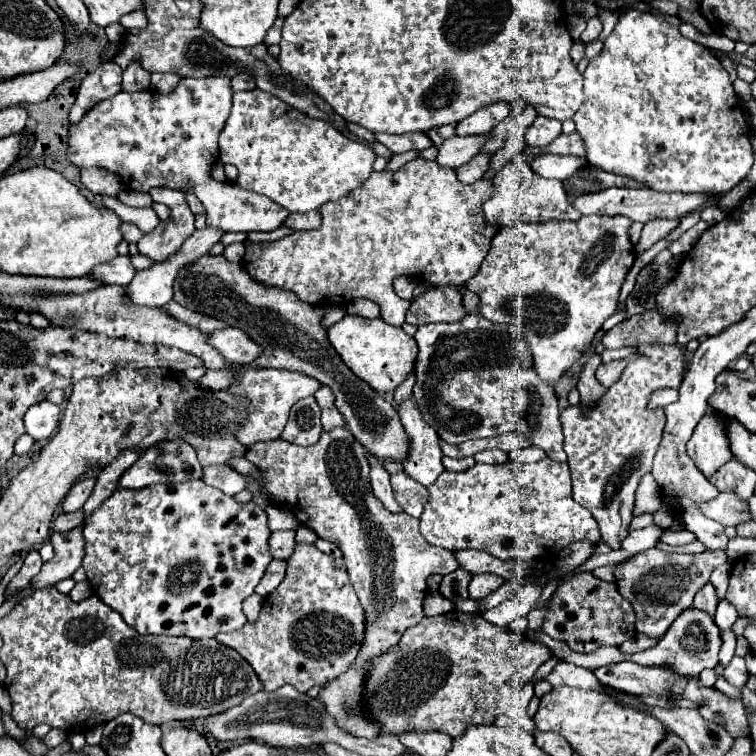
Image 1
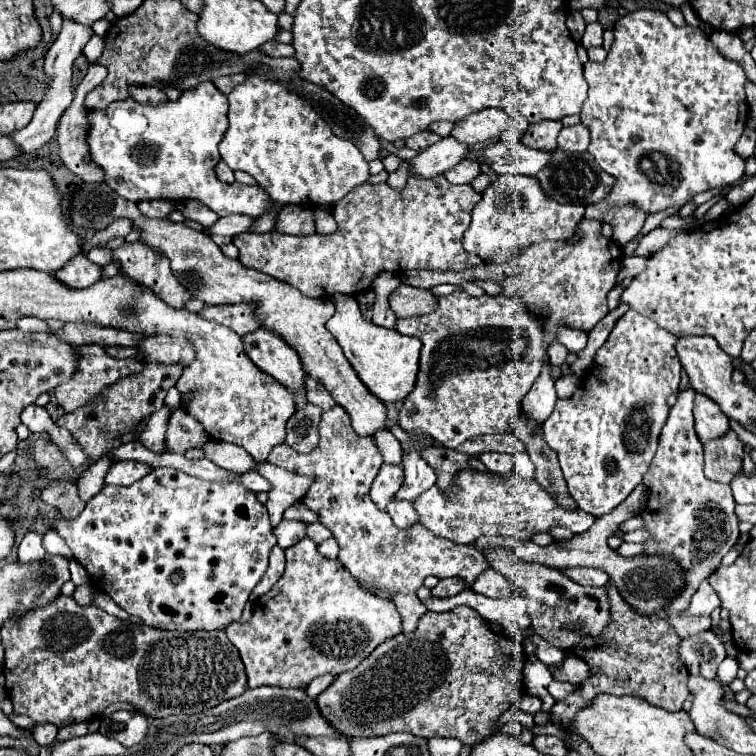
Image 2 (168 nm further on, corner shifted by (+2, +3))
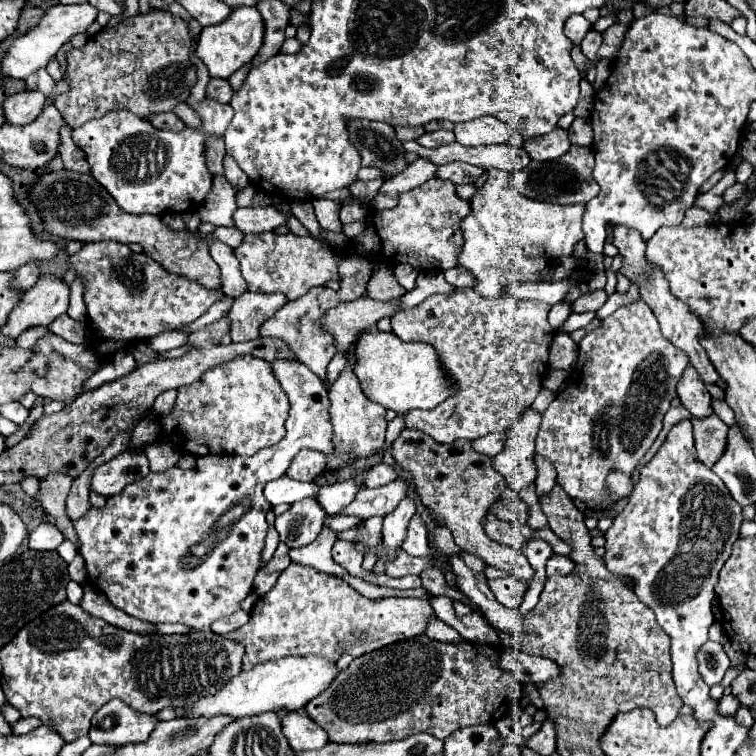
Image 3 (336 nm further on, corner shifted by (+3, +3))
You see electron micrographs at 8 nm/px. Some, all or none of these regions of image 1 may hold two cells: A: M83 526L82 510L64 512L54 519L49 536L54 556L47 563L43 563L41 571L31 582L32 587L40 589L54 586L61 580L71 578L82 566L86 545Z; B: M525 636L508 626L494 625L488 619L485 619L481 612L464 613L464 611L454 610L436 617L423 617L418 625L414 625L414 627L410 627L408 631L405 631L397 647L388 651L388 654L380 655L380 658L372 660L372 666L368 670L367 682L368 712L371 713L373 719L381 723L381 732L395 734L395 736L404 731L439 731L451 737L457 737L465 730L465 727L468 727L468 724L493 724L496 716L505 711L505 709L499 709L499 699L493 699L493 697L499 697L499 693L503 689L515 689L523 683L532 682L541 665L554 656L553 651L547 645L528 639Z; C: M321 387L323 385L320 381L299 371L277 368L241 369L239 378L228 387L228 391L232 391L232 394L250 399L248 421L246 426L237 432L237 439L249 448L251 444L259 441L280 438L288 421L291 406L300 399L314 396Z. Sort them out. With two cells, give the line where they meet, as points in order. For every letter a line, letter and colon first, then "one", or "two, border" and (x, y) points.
A: two, border (82, 526), (75, 526), (64, 532), (51, 532)
B: one
C: one

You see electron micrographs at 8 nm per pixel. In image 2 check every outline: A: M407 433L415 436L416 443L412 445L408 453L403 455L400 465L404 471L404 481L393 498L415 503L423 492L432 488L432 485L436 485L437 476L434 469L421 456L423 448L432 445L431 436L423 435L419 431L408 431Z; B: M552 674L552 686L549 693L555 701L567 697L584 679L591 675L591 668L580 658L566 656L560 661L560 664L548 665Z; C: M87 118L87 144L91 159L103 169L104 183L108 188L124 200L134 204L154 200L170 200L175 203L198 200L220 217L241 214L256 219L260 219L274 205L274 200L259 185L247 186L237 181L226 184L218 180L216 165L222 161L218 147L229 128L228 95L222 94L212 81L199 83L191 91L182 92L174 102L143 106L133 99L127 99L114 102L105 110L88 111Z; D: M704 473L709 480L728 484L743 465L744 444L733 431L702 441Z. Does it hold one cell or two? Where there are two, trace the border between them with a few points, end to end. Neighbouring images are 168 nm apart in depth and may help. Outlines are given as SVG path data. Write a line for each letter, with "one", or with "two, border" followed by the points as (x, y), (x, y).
A: one
B: one
C: one
D: one

